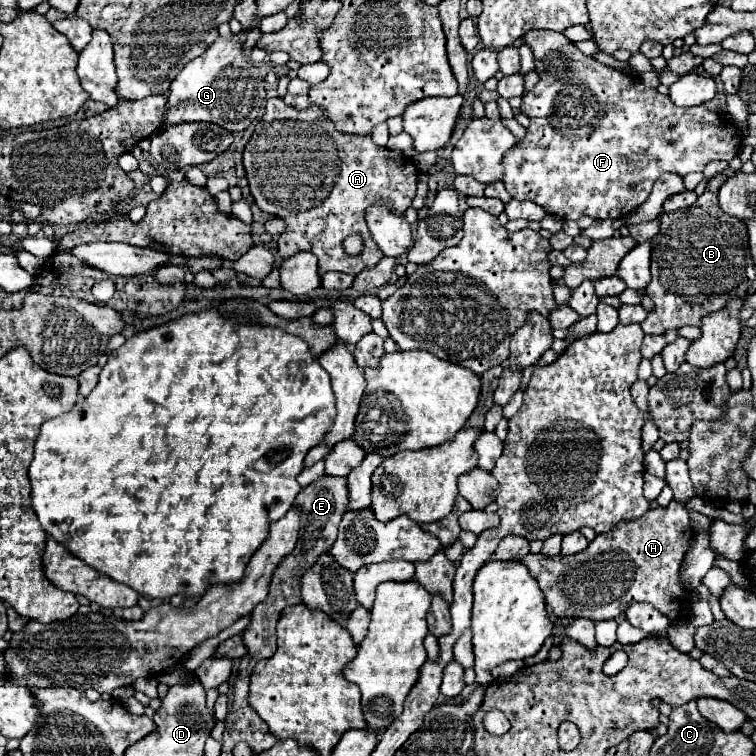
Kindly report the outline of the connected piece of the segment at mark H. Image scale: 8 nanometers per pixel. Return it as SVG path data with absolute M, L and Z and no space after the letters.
M675 500L667 508L649 510L643 518L619 522L615 530L599 534L587 550L575 556L545 558L541 554L527 554L521 562L537 578L547 606L559 616L615 620L633 602L649 602L671 622L681 618L681 604L685 616L689 614L691 592L681 582L681 565L693 538L687 510Z

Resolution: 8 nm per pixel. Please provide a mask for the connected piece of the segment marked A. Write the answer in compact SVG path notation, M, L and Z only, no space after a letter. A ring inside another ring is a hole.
M281 98L267 100L265 116L255 126L253 136L245 146L243 164L257 206L271 216L287 218L287 230L279 236L279 256L287 260L297 252L311 252L319 258L319 274L335 270L355 276L361 270L375 266L383 258L383 252L369 234L365 222L365 208L373 202L387 200L395 208L395 212L405 212L405 208L415 196L419 176L417 168L413 166L413 160L373 144L371 136L339 132L317 104L311 104L307 110L297 110L287 106ZM351 234L361 234L365 240L365 250L359 256L349 256L343 250L343 238Z

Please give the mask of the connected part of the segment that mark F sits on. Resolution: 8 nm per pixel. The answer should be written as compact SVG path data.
M531 30L523 40L535 54L535 68L541 80L523 96L521 112L531 120L527 134L521 146L515 146L503 160L503 184L515 200L531 200L543 206L547 214L559 216L561 220L579 220L581 216L591 216L593 220L623 218L647 200L655 180L663 172L679 176L701 172L713 160L731 162L743 146L741 130L729 120L705 106L679 108L669 96L643 86L641 80L637 80L637 90L627 90L633 84L629 74L585 56L563 34Z

